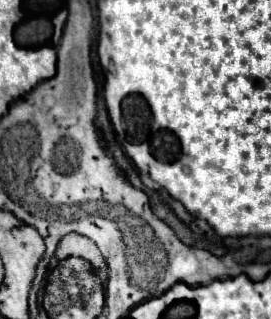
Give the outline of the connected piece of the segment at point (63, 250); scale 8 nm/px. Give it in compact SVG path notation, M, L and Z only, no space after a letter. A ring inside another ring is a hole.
M79 233L65 235L59 241L59 245L57 245L57 251L53 255L53 263L59 263L61 259L65 259L69 255L79 255L79 257L87 259L95 267L95 271L101 277L103 285L107 283L107 265L105 265L105 259L103 259L101 251L97 249L97 245L89 237L83 237Z

